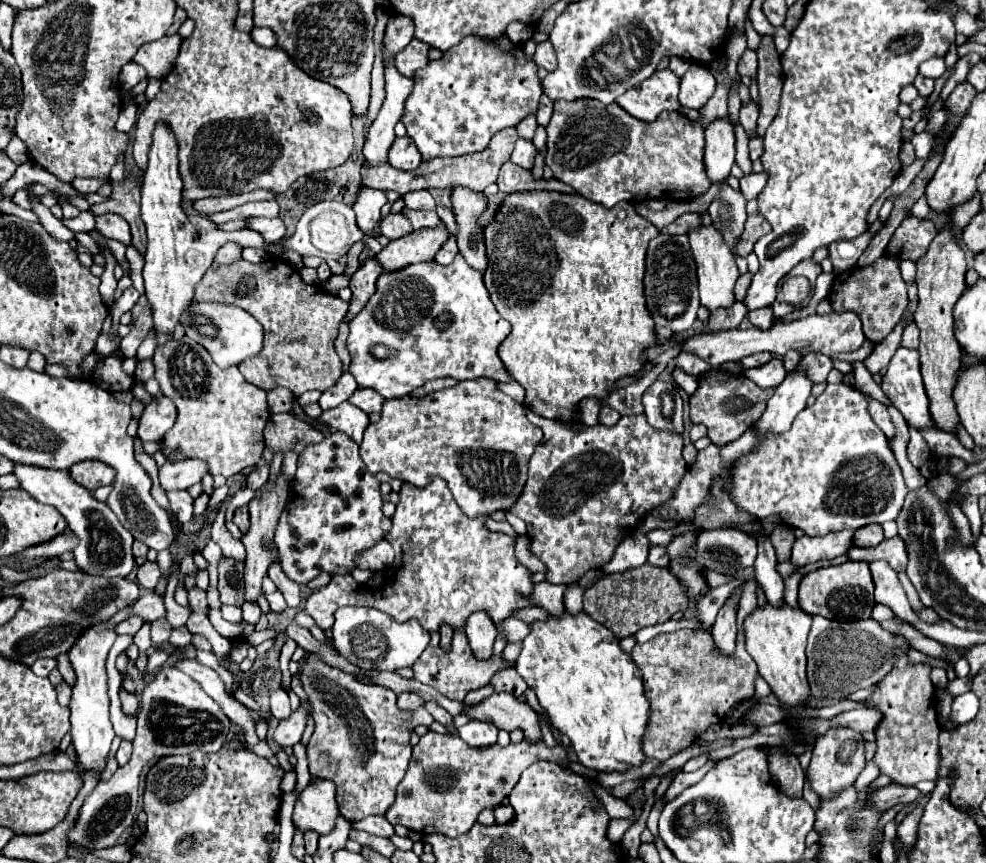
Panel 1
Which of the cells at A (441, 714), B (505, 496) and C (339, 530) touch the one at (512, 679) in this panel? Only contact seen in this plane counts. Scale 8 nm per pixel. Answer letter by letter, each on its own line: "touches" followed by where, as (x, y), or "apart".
A: apart
B: apart
C: apart

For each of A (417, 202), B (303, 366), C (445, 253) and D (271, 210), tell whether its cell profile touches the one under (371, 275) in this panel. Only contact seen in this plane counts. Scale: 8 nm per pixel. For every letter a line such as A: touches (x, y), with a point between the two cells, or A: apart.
A: apart
B: touches (347, 311)
C: apart
D: apart

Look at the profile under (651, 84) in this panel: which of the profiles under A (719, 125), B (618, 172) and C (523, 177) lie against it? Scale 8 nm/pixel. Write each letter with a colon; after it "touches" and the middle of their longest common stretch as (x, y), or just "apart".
A: apart
B: touches (641, 119)
C: apart

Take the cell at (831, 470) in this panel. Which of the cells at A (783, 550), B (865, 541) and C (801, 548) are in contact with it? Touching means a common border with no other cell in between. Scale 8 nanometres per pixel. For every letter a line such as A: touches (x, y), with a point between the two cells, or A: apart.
A: touches (788, 525)
B: touches (867, 525)
C: touches (830, 532)

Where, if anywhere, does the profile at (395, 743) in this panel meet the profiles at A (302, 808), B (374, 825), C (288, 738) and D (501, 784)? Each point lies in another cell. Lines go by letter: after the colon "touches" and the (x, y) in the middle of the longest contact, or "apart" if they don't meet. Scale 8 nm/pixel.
A: touches (334, 791)
B: touches (368, 815)
C: touches (309, 706)
D: touches (400, 781)

